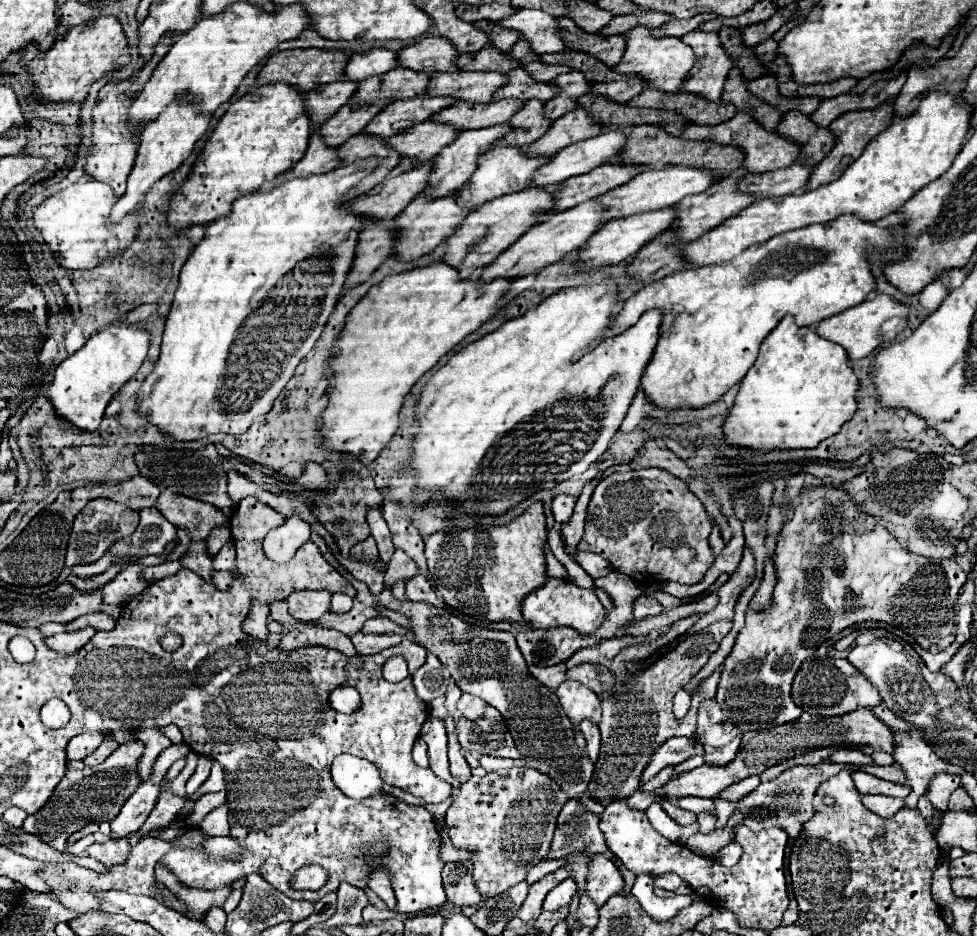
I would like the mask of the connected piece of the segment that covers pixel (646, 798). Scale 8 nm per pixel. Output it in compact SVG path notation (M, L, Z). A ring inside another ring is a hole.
M636 791L632 797L628 797L624 803L632 803L632 809L640 809L644 811L650 803L658 801L658 797L654 793L644 793L644 791Z

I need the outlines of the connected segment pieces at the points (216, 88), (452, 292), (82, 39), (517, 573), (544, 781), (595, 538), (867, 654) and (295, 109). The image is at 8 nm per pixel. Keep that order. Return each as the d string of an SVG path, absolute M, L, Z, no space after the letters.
M240 1L216 13L216 17L202 17L190 31L176 37L166 57L156 65L150 81L128 111L130 123L142 129L148 121L156 119L160 109L174 101L176 95L186 93L200 97L202 111L216 111L234 95L254 65L266 59L278 43L296 39L308 25L310 17L302 5L288 5L276 13L268 13L252 3Z
M436 261L428 267L414 267L410 271L388 275L380 283L372 285L370 291L350 311L346 327L336 343L336 351L340 351L340 355L330 361L330 369L336 381L330 391L328 407L322 415L320 431L324 447L352 453L364 463L374 461L396 435L400 427L398 415L404 397L410 393L414 383L470 333L478 331L494 315L502 313L502 301L510 291L512 281L512 277L498 277L492 281L460 279L456 267L448 265L446 261Z
M108 15L72 27L48 51L40 51L36 43L28 45L24 49L22 61L32 73L32 81L36 85L36 93L40 99L82 103L90 85L98 81L106 71L124 67L130 61L130 53L128 39L124 35L120 21L114 15Z
M534 501L526 513L516 517L506 525L488 525L486 531L438 531L432 533L426 541L426 559L430 577L434 579L436 591L444 597L446 605L454 607L466 617L480 621L484 627L490 621L520 621L520 601L524 595L534 591L538 585L546 583L546 561L544 561L544 545L546 545L546 519L542 511L542 503Z
M526 765L484 777L470 775L460 785L460 795L448 807L444 821L452 843L474 851L474 883L484 899L524 881L528 869L548 855L556 817L566 801L568 795L556 781Z
M664 471L656 479L640 479L634 473L612 473L594 489L588 505L586 533L578 549L602 555L616 571L626 573L640 585L662 581L694 585L714 563L708 545L710 531L712 523L704 505L682 479Z
M872 641L868 645L856 645L854 649L850 649L848 653L848 661L852 665L856 665L856 669L868 677L868 681L872 681L882 695L884 705L894 711L898 717L914 723L920 729L932 727L932 729L952 729L950 723L944 723L942 719L938 719L938 703L936 703L936 693L930 689L928 681L922 677L920 667L914 659L910 659L904 653L894 651L890 645L886 645L884 641Z
M262 85L246 93L242 99L230 105L226 115L216 125L202 151L202 157L194 163L192 175L180 185L176 197L172 199L168 223L174 229L182 229L194 223L212 223L218 217L228 215L234 199L260 189L266 181L272 181L278 173L290 169L292 165L296 165L296 161L300 161L300 157L306 153L310 131L312 127L304 105L304 95L296 93L292 85Z

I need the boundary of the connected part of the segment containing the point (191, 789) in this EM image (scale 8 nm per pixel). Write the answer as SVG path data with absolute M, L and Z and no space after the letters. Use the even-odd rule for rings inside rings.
M200 755L197 767L185 786L188 797L190 797L190 795L194 795L194 793L196 793L196 789L206 781L208 775L210 775L212 764L212 759L208 758L208 756Z

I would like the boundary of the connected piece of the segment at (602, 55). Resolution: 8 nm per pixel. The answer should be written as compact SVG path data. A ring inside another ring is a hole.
M560 17L560 29L574 37L574 41L566 41L568 49L586 51L610 67L616 67L624 55L624 35L612 35L604 39L598 33L584 33L574 21L568 21L568 17Z

